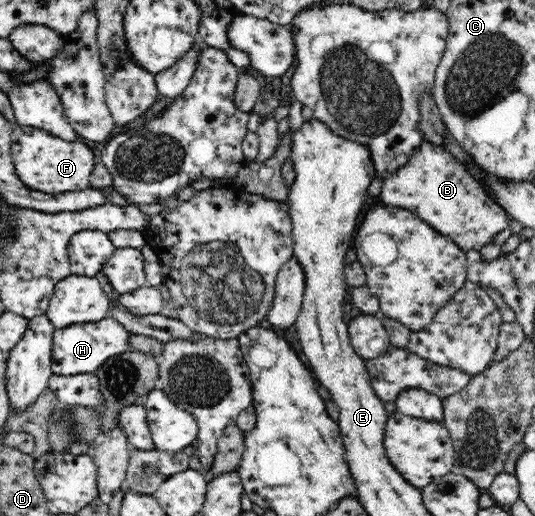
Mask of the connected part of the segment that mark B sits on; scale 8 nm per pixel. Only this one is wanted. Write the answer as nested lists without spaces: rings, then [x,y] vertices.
[[[428,139],[410,154],[406,165],[383,179],[381,203],[410,210],[442,235],[449,237],[466,253],[479,251],[493,237],[509,227],[509,215],[488,196],[483,184],[468,172],[462,162]]]

